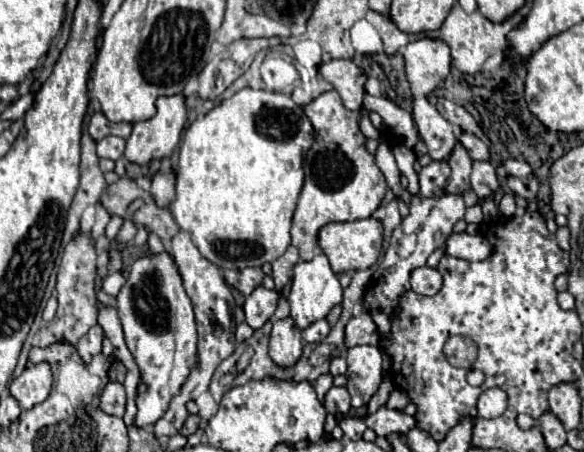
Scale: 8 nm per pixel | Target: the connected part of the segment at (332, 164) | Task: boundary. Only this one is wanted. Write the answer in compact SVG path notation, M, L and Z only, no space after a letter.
M324 91L312 99L304 113L316 131L314 145L304 159L304 187L292 221L292 245L300 251L302 261L310 261L318 251L318 231L334 221L356 221L370 217L386 195L386 179L374 157L366 151L366 137L360 131L360 111L350 111L342 105L340 95Z

